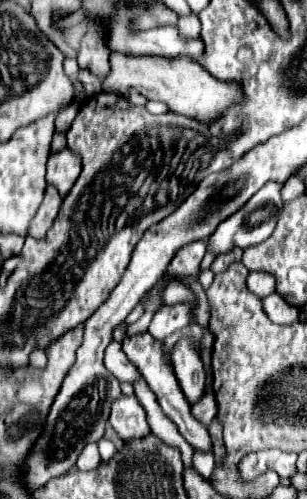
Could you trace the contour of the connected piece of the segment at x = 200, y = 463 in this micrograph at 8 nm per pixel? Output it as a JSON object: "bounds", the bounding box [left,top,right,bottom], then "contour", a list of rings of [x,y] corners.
{"bounds":[192,451,214,479],"contour":[[[194,451],[194,459],[192,459],[194,467],[200,471],[200,475],[204,475],[204,479],[210,479],[212,469],[214,469],[214,453],[198,453]]]}

